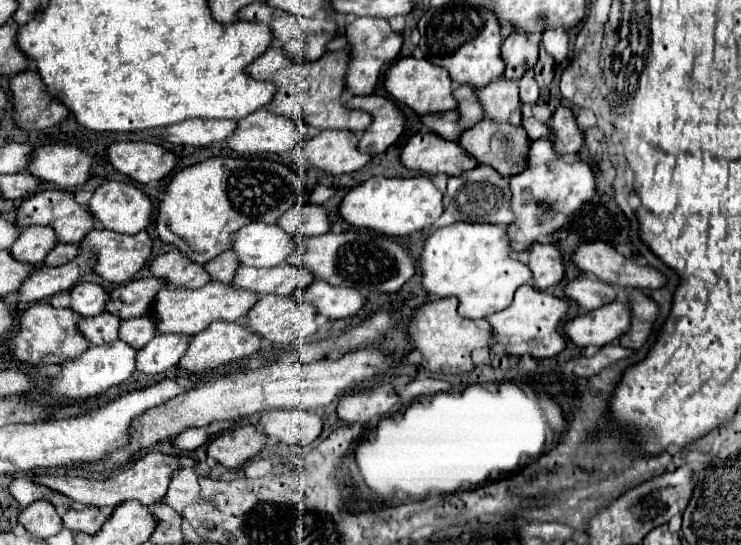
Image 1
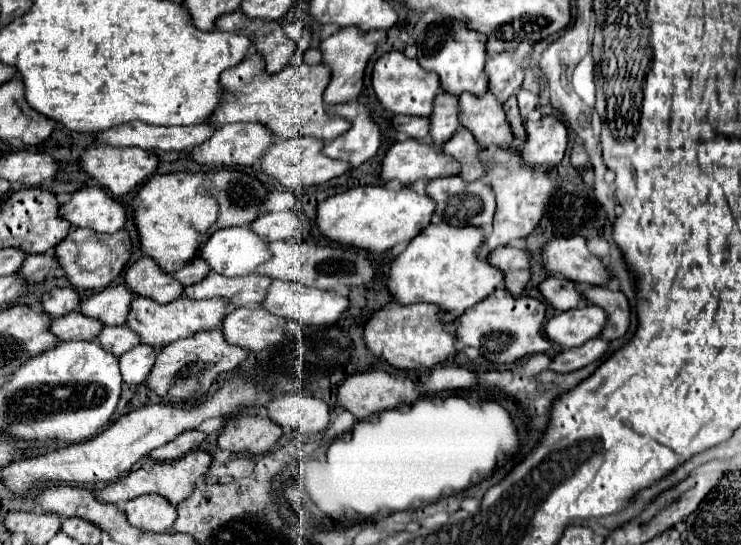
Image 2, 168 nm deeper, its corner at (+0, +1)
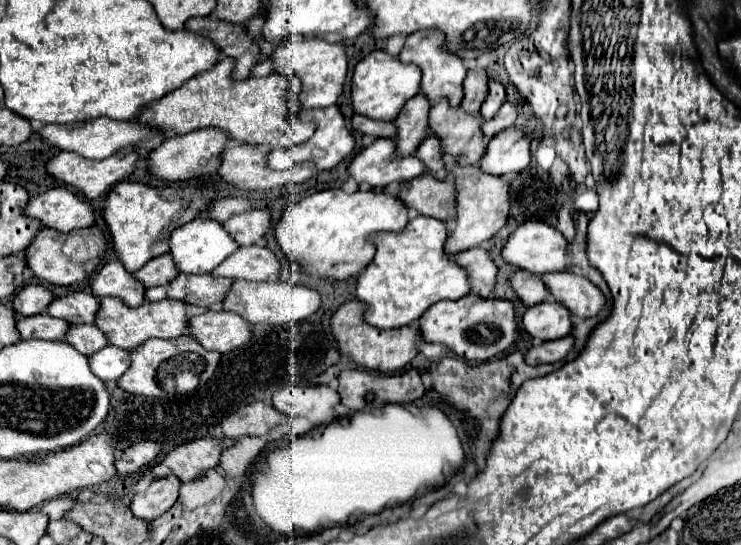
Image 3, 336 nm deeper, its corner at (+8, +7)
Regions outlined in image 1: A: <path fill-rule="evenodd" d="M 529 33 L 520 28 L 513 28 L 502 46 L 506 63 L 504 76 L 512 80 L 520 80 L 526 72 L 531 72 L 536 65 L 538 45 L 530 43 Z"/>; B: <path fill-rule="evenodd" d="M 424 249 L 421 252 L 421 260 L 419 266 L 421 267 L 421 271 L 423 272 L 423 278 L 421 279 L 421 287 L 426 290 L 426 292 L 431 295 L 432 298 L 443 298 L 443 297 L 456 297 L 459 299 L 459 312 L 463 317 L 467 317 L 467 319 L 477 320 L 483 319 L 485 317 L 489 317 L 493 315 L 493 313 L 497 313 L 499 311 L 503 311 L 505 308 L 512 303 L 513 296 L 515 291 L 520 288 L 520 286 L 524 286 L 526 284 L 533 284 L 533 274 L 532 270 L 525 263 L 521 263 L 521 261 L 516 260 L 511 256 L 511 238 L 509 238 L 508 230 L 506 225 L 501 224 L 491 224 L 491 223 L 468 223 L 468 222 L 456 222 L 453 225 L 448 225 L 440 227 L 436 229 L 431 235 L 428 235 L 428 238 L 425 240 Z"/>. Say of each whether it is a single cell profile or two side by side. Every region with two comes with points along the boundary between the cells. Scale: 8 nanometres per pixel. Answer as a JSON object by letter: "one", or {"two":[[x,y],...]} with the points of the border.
{"A":"one","B":"one"}

